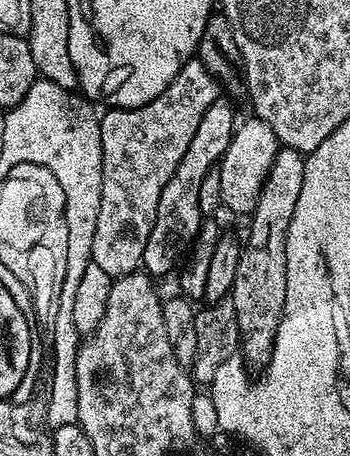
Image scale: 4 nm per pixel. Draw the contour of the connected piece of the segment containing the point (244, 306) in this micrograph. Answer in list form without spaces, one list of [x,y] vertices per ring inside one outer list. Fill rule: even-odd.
[[[281,147],[266,183],[260,192],[255,209],[250,214],[252,226],[248,229],[248,242],[243,242],[234,287],[230,294],[242,338],[242,356],[245,362],[267,363],[272,358],[276,332],[284,318],[286,303],[286,235],[294,215],[294,203],[302,191],[305,154],[296,149]]]

